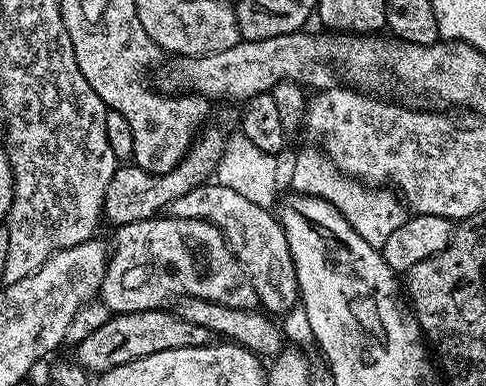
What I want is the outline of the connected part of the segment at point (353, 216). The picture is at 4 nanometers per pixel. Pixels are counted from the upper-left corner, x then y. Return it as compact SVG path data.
M325 153L302 154L294 162L294 186L299 194L310 194L313 198L328 200L348 220L348 224L360 234L361 239L379 248L404 224L408 217L399 195L390 188L367 188L363 183L346 177Z

